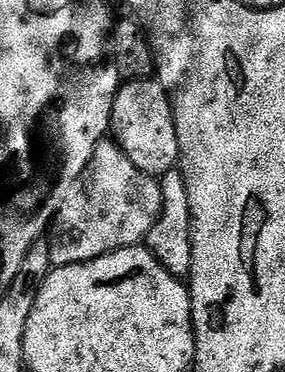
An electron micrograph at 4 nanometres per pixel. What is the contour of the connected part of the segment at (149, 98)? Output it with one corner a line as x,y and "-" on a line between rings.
128,79
121,84
112,108
111,136
120,150
148,177
157,179
177,168
180,159
176,120
168,93
156,79

